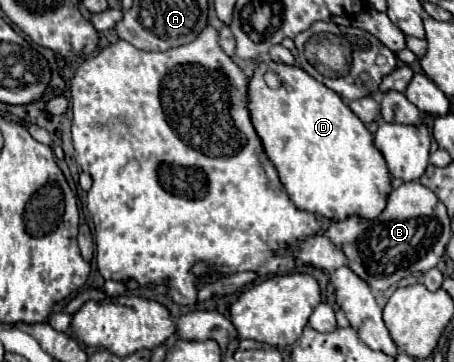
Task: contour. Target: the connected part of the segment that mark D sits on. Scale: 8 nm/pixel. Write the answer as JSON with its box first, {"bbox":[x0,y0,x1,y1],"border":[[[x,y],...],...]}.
{"bbox":[246,62,390,220],"border":[[[258,62],[248,82],[246,108],[286,194],[296,208],[330,220],[344,220],[352,214],[374,220],[384,210],[390,174],[384,156],[374,148],[372,134],[336,92],[312,80],[298,66],[276,64],[280,88],[268,88],[264,74],[272,66],[272,62]]]}

